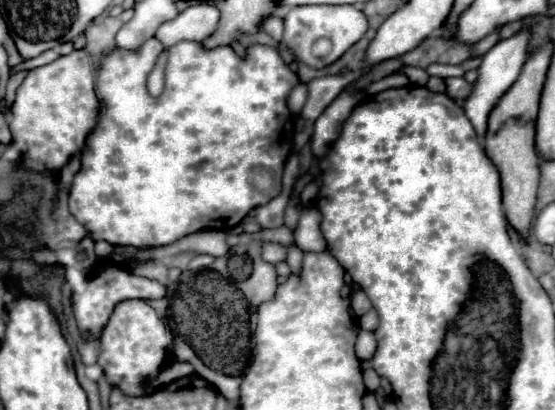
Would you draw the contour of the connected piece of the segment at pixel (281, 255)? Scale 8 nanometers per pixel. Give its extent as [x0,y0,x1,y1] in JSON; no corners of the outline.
[262,243,286,265]

